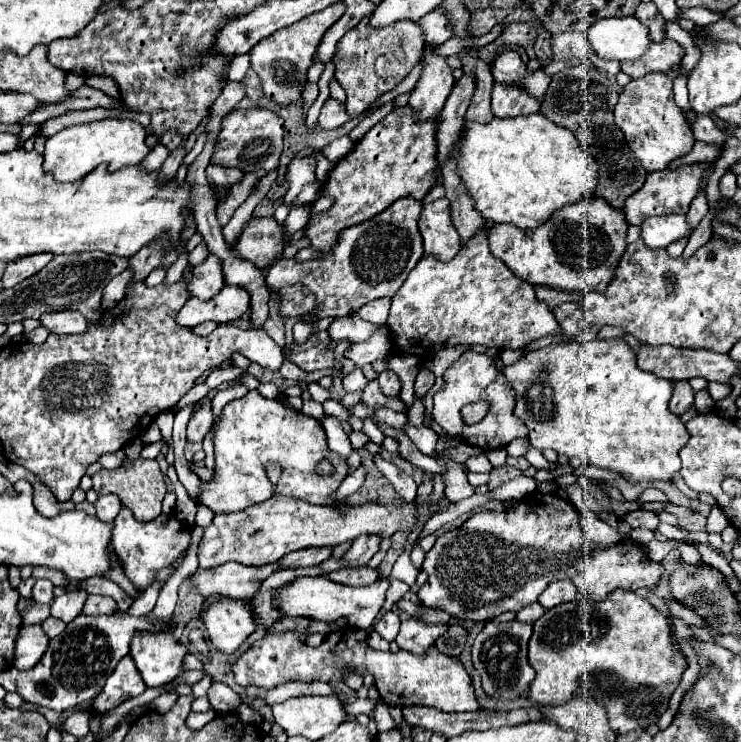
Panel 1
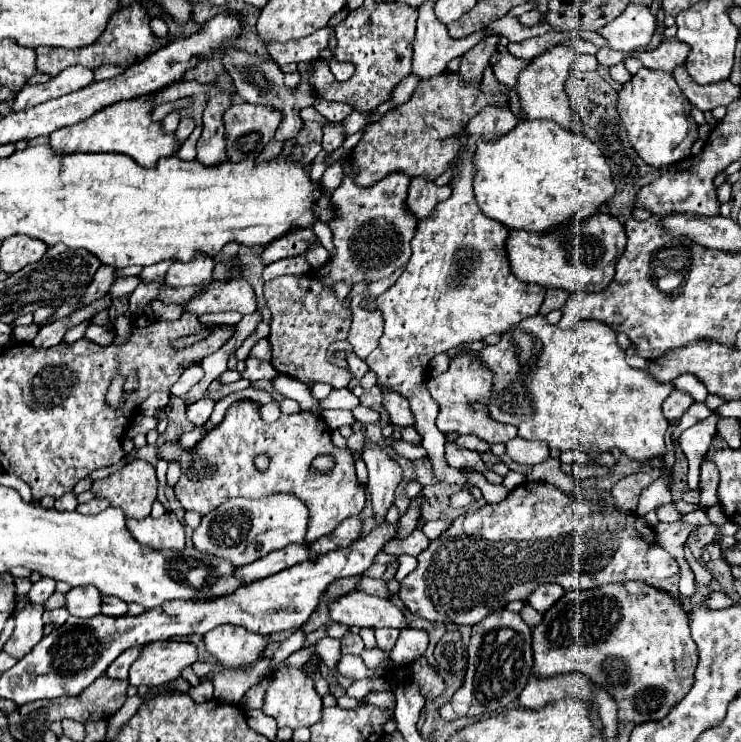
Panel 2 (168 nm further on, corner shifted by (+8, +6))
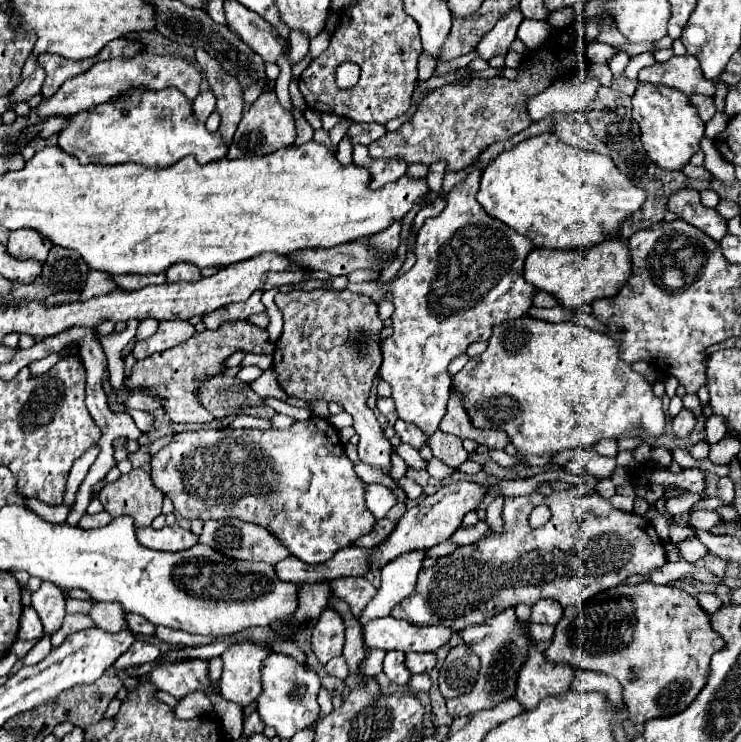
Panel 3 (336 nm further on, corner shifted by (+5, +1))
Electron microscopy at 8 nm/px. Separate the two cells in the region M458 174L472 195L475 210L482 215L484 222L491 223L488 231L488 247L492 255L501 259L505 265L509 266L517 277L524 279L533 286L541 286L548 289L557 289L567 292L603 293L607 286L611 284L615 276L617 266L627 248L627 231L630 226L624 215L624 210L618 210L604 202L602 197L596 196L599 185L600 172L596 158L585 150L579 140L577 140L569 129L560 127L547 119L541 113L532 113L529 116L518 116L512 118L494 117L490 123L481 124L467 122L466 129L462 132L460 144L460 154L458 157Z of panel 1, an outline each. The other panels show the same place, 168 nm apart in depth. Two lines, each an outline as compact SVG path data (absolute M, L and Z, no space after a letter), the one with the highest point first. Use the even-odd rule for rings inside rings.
M541 113L512 118L494 117L487 124L467 122L462 132L458 174L484 222L507 223L520 229L536 229L562 207L593 198L600 179L596 158L579 144L569 129L556 125Z
M593 196L562 207L536 229L520 229L507 223L491 224L488 247L510 271L533 286L571 293L603 293L626 251L629 227L624 210L611 207L602 197Z

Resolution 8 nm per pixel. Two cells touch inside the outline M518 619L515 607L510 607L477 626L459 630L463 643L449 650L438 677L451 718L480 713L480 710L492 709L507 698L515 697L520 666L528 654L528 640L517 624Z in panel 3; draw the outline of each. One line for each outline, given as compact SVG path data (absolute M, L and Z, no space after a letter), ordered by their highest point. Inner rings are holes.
M510 607L477 626L468 626L465 630L459 630L458 634L463 643L480 659L481 668L475 686L469 694L446 699L447 712L451 718L480 713L480 710L492 709L493 706L500 705L500 702L507 701L507 698L515 697L520 666L528 654L528 640L517 624L518 619L515 607Z
M461 643L451 648L439 671L439 688L445 699L469 694L477 681L481 668L480 659Z

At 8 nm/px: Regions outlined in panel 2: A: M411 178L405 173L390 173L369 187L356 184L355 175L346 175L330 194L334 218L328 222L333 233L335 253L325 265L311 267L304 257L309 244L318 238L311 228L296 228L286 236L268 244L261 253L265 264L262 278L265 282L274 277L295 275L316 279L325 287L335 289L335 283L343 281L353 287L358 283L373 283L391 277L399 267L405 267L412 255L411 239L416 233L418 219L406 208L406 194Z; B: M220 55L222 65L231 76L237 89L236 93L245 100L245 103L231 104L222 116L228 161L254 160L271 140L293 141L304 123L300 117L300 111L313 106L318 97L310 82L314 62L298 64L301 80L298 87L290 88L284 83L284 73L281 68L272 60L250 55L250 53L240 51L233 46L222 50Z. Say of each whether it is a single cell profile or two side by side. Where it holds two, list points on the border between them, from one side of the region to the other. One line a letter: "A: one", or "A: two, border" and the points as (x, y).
A: two, border (303, 256), (286, 256), (274, 260), (266, 266)
B: two, border (245, 102), (273, 106), (279, 111), (281, 117), (272, 137), (273, 139)

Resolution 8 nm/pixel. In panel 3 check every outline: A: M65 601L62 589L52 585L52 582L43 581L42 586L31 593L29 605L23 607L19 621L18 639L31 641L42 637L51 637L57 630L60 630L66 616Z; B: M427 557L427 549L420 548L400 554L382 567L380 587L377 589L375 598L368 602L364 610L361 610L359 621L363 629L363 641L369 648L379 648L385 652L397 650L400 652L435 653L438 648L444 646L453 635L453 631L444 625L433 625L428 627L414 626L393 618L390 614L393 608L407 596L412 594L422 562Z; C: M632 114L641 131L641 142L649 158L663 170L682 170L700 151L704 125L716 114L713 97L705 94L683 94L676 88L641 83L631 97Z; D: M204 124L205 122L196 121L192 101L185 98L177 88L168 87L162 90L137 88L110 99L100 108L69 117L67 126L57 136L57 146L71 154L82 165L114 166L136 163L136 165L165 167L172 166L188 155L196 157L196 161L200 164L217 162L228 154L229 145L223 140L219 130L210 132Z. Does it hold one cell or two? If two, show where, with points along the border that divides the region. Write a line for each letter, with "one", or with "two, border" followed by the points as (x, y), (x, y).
A: two, border (30, 605), (41, 622), (43, 636)
B: two, border (391, 615), (372, 619), (363, 629)
C: two, border (689, 95), (688, 100), (696, 108), (697, 115), (705, 122)
D: one

